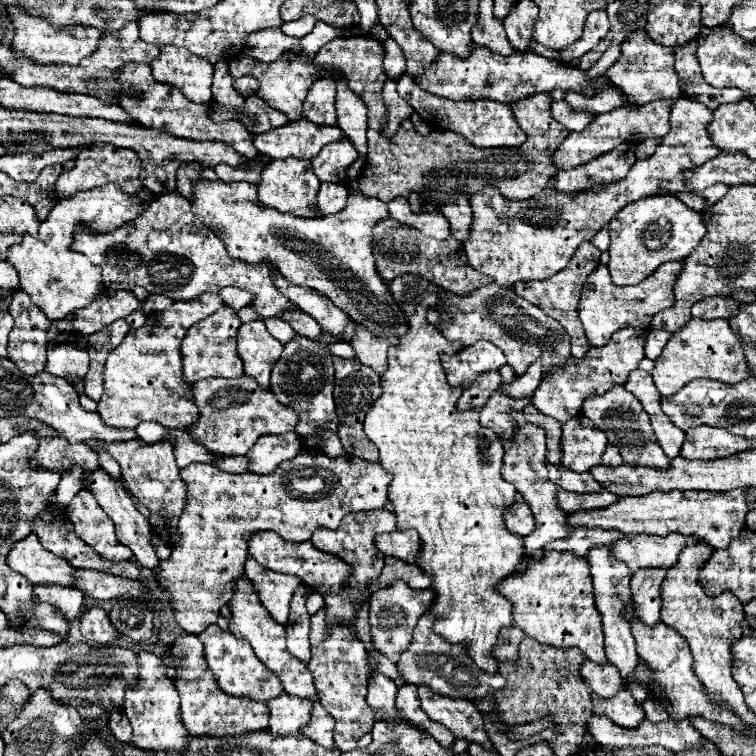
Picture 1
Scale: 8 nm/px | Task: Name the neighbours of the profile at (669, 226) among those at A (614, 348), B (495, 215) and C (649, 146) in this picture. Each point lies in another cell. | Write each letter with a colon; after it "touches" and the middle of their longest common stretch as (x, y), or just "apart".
A: apart
B: touches (639, 199)
C: apart

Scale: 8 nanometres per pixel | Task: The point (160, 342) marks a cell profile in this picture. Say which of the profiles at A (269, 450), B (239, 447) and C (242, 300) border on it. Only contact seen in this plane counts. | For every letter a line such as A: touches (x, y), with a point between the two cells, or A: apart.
A: apart
B: touches (197, 407)
C: touches (222, 298)

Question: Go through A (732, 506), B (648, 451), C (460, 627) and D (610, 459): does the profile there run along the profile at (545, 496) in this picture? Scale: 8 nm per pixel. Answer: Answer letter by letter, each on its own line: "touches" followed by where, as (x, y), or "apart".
A: touches (567, 522)
B: apart
C: touches (501, 466)
D: apart

